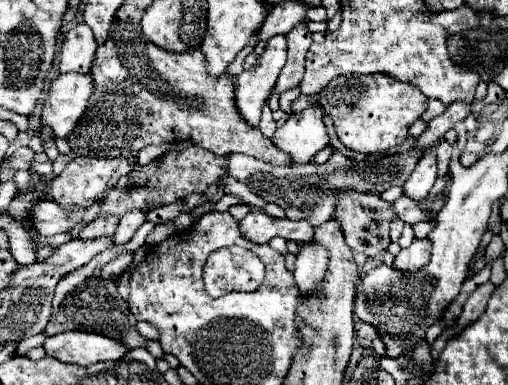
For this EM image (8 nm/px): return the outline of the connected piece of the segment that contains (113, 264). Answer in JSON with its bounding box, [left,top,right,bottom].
[102,253,132,281]

